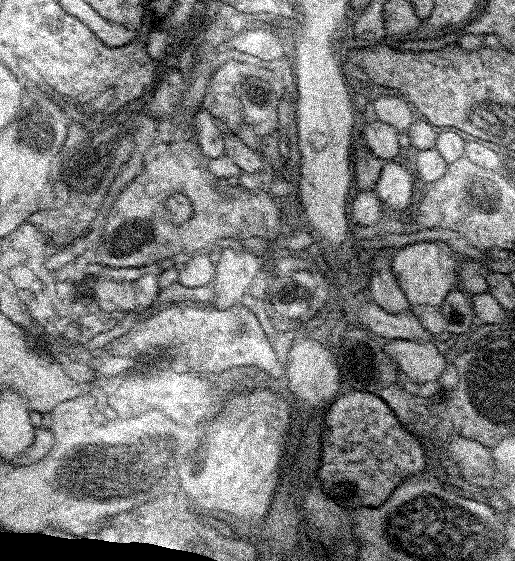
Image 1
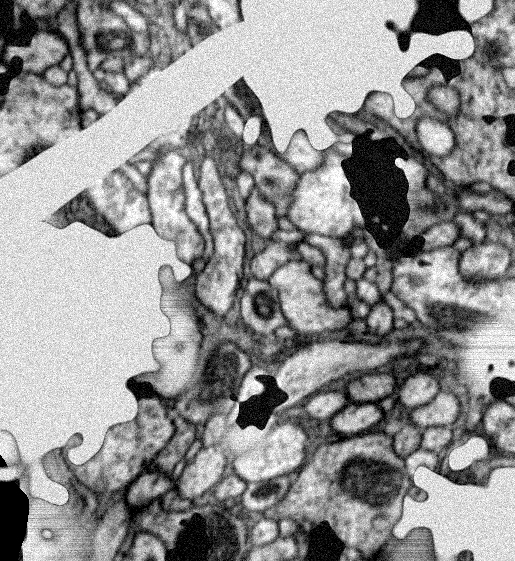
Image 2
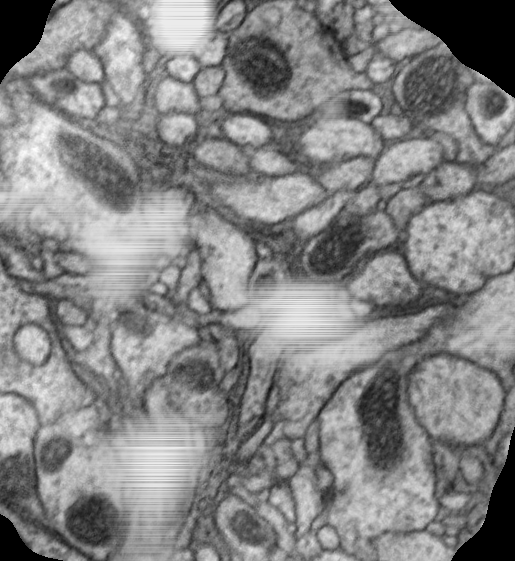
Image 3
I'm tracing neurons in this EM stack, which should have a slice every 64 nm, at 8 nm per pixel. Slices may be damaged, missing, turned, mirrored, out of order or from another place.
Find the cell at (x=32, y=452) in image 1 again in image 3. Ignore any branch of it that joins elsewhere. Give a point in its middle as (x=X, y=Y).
(x=328, y=535)

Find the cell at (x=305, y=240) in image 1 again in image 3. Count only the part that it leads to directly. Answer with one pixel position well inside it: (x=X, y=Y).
(x=229, y=254)

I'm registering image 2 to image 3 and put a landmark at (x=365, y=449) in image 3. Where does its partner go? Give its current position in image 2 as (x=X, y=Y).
(x=95, y=209)

